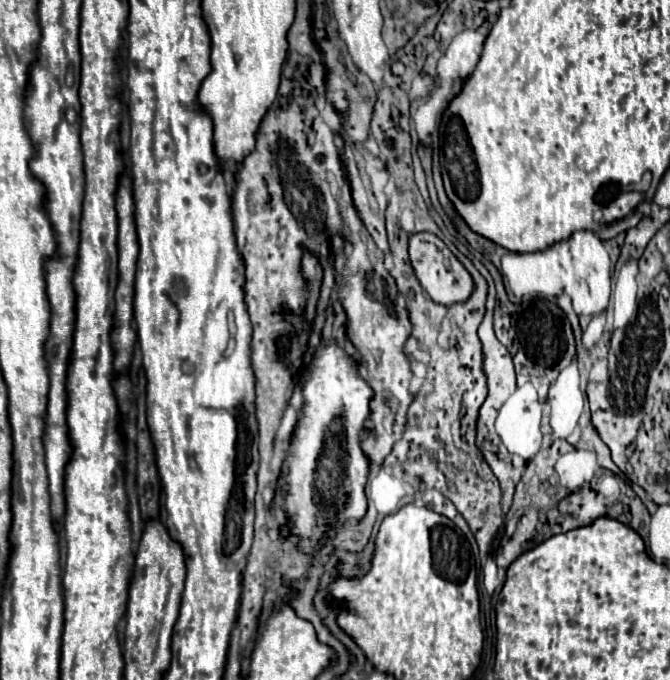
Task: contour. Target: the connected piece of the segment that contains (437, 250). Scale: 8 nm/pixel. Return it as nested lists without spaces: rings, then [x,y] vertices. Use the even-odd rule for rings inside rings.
[[[419,232],[413,234],[409,240],[409,256],[411,256],[411,264],[415,268],[415,274],[421,282],[421,286],[429,292],[429,296],[437,302],[437,304],[457,304],[457,302],[465,302],[471,294],[473,294],[473,278],[471,274],[465,270],[465,266],[455,258],[455,254],[445,246],[445,242],[441,238],[437,238],[431,232]]]

